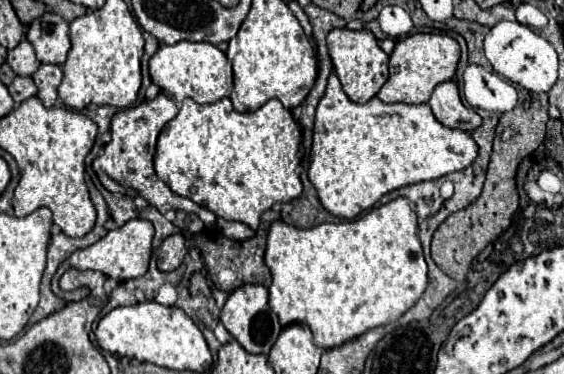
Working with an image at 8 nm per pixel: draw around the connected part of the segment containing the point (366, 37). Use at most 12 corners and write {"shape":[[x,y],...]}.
{"shape":[[333,29],[333,69],[347,97],[367,103],[389,77],[375,35]]}

